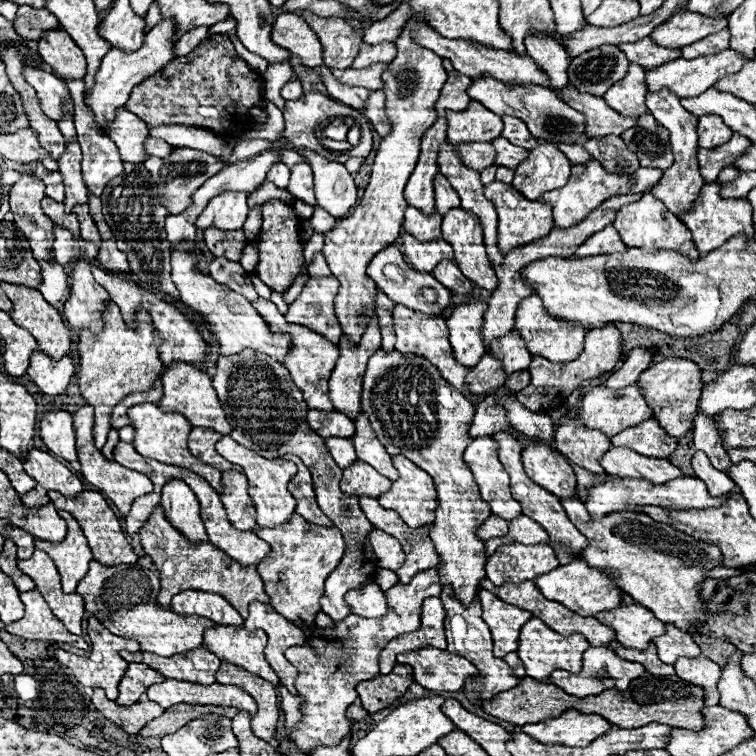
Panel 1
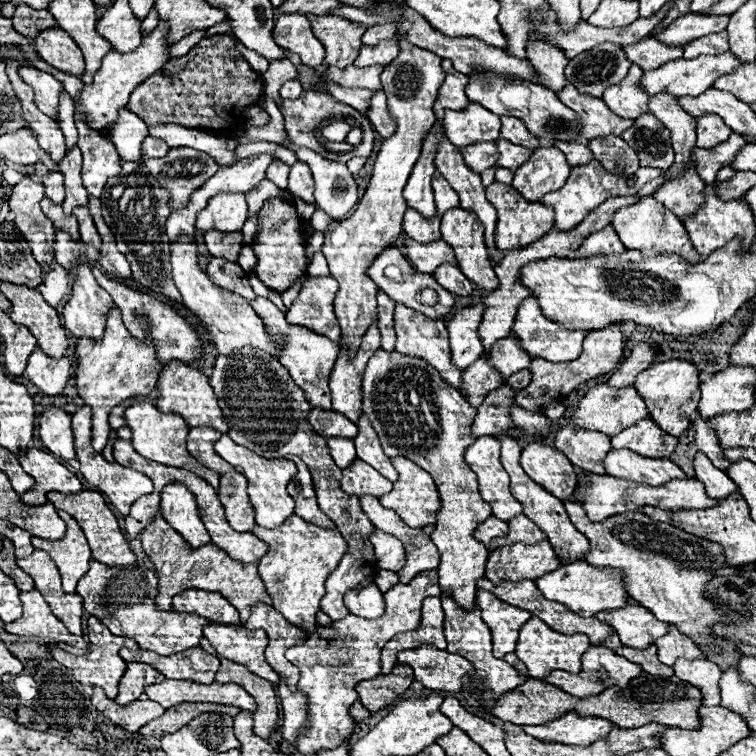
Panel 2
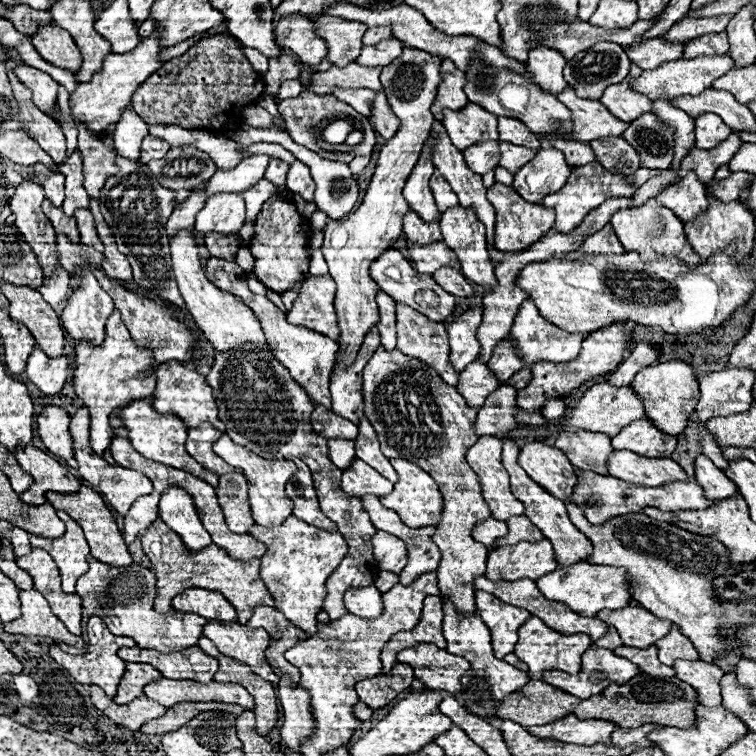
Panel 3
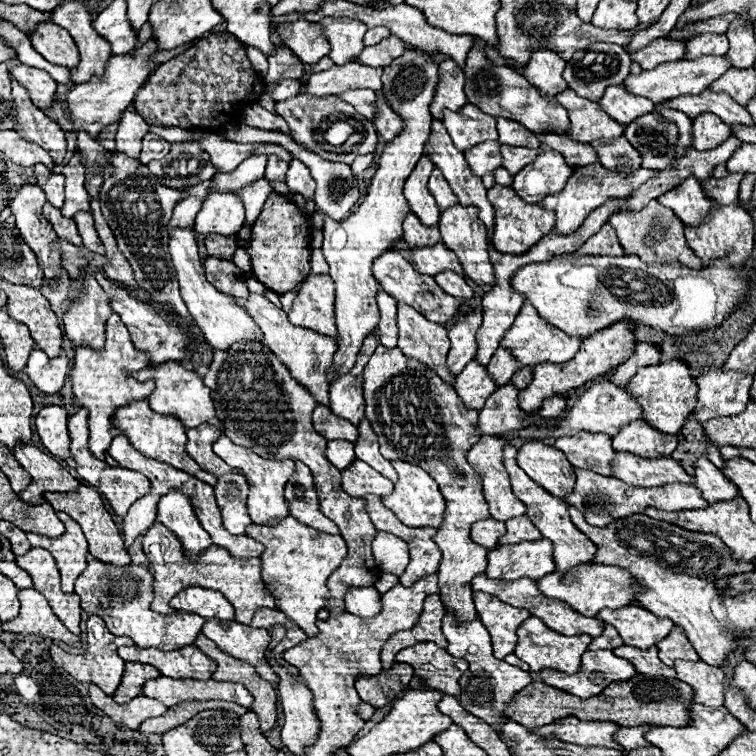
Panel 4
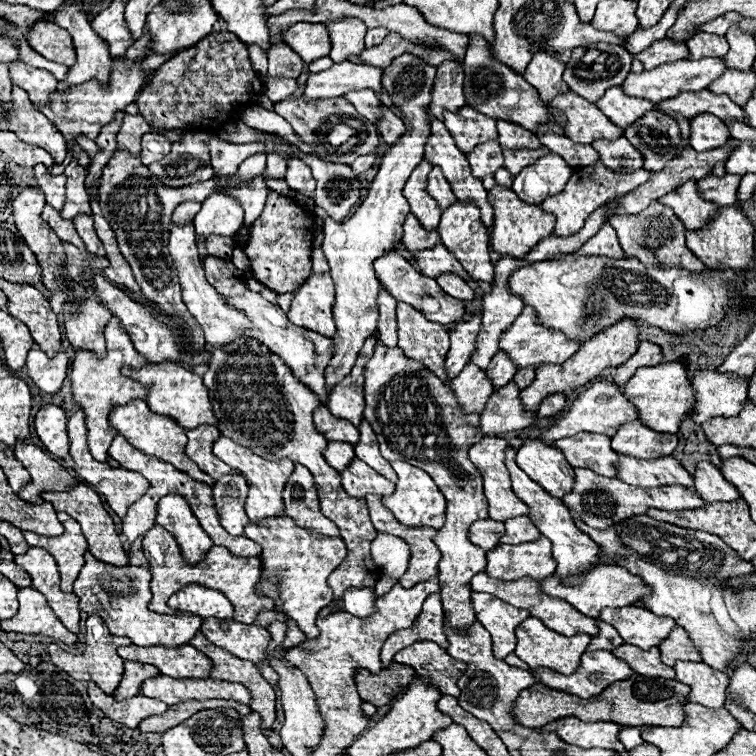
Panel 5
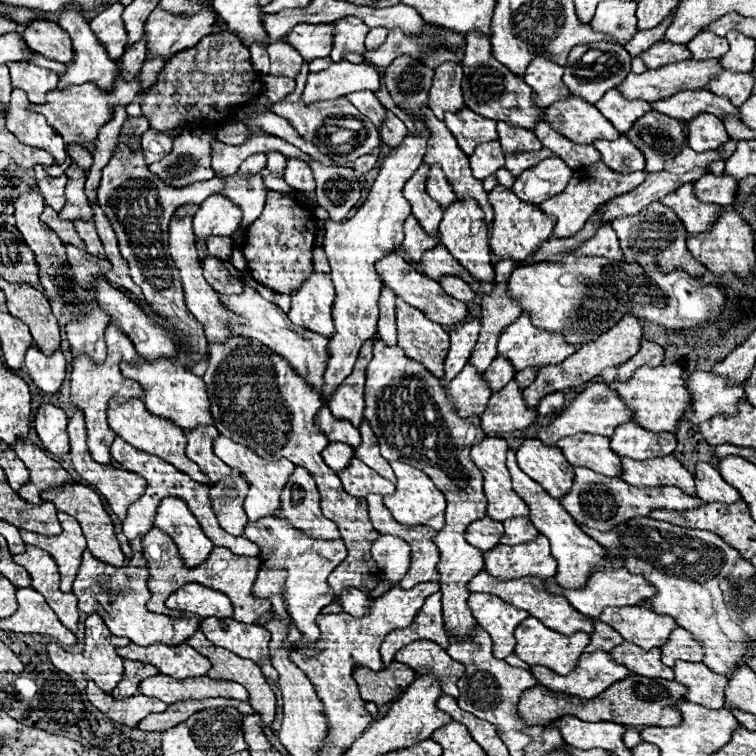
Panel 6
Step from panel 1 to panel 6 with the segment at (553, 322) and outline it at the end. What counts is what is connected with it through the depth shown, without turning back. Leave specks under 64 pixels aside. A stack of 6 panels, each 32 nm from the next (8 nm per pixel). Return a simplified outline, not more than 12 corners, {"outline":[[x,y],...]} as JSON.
{"outline":[[530,312],[504,328],[498,354],[516,370],[560,364],[578,346],[536,328]]}

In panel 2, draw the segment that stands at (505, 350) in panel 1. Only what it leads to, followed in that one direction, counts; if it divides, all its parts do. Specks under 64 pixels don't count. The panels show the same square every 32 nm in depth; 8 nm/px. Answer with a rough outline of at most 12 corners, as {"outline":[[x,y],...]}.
{"outline":[[514,334],[494,342],[490,360],[504,378],[530,366]]}

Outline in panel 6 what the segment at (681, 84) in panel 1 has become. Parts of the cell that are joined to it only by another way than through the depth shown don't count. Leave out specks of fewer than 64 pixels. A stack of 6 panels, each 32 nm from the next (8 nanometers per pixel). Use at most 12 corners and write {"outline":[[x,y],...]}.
{"outline":[[686,60],[630,72],[618,90],[658,102],[702,90],[722,72],[714,60]]}

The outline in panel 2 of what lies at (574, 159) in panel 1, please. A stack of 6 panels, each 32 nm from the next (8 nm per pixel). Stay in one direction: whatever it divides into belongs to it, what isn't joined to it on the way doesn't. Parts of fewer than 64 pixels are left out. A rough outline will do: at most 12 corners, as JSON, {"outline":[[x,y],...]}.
{"outline":[[554,142],[572,166],[594,160],[592,152],[578,142]]}

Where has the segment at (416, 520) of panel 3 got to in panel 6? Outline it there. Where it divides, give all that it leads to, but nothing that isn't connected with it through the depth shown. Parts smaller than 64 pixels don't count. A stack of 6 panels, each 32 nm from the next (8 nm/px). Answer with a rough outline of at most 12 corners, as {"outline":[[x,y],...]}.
{"outline":[[390,462],[398,478],[384,506],[406,526],[444,526],[446,500],[418,468]]}

